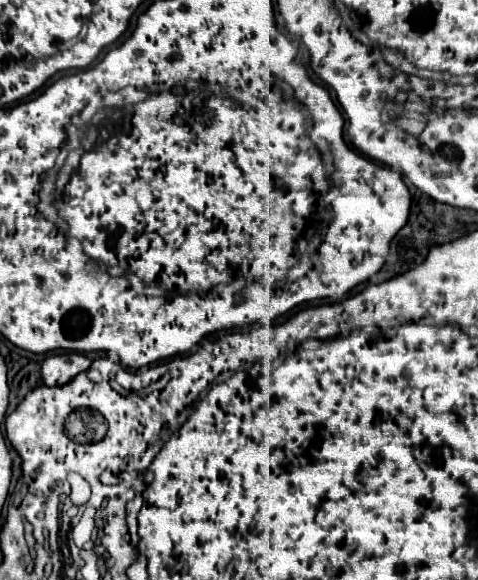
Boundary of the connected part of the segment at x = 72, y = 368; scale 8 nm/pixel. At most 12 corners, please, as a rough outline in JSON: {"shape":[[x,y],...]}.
{"shape":[[77,352],[43,360],[45,386],[65,386],[89,368]]}

